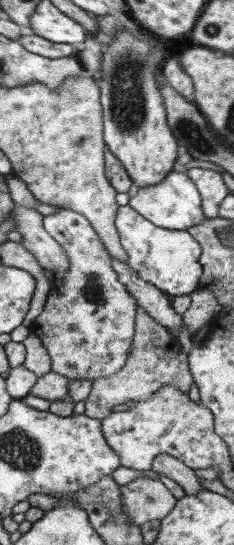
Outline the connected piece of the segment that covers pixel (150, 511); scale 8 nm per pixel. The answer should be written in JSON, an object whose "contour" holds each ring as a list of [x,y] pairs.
{"contour":[[[136,477],[120,486],[120,490],[125,515],[139,528],[145,522],[164,518],[175,505],[172,494],[159,479]]]}

